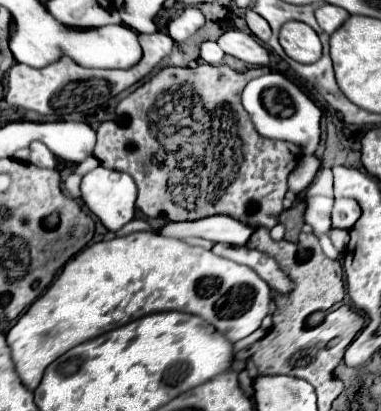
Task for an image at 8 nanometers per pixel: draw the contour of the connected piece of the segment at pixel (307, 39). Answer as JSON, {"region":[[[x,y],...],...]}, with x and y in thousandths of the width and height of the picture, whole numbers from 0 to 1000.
{"region":[[[756,51],[735,71],[735,109],[751,134],[782,153],[824,153],[845,134],[829,75],[787,51]]]}

